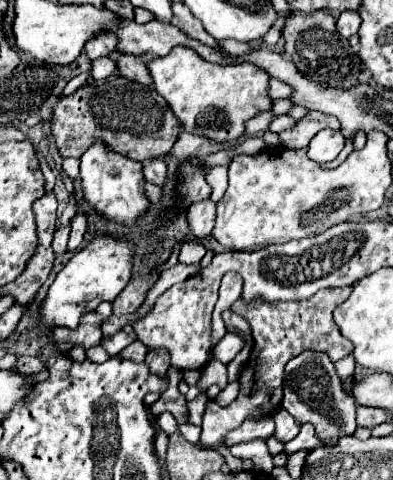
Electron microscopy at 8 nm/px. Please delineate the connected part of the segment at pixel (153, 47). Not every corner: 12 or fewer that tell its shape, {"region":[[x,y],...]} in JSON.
{"region":[[121,19],[117,51],[169,55],[189,47],[211,63],[221,53],[157,19],[145,25]]}

